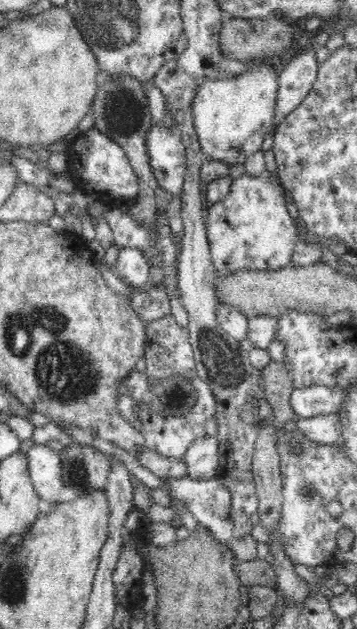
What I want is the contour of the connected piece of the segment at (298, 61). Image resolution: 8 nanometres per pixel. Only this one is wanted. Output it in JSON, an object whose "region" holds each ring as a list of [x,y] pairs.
{"region":[[[313,50],[297,54],[287,66],[279,70],[279,87],[276,99],[274,123],[280,123],[293,113],[294,109],[299,107],[299,104],[309,95],[311,88],[316,83],[319,65]]]}

